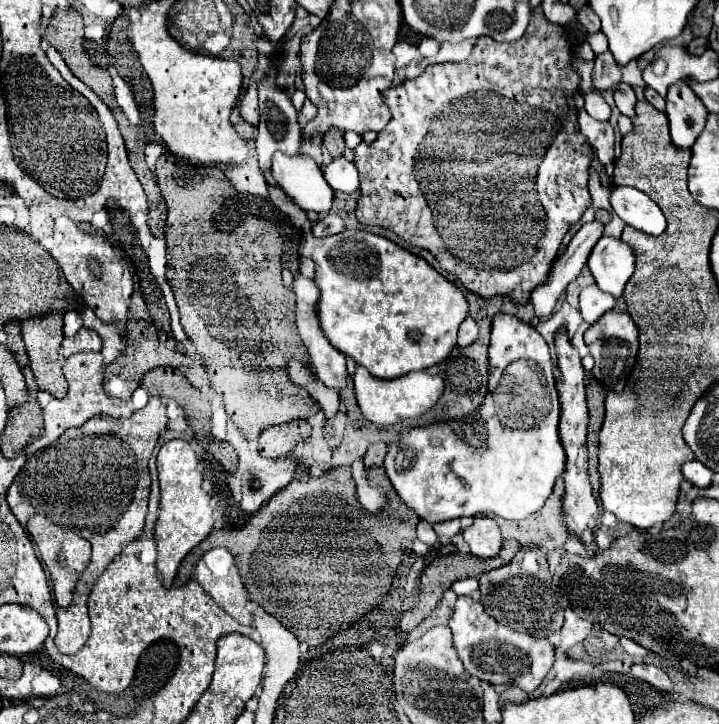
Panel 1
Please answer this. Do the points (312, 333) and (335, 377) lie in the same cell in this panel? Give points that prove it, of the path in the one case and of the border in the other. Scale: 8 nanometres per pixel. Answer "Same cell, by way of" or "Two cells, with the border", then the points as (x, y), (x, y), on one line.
Same cell, by way of (327, 373)

